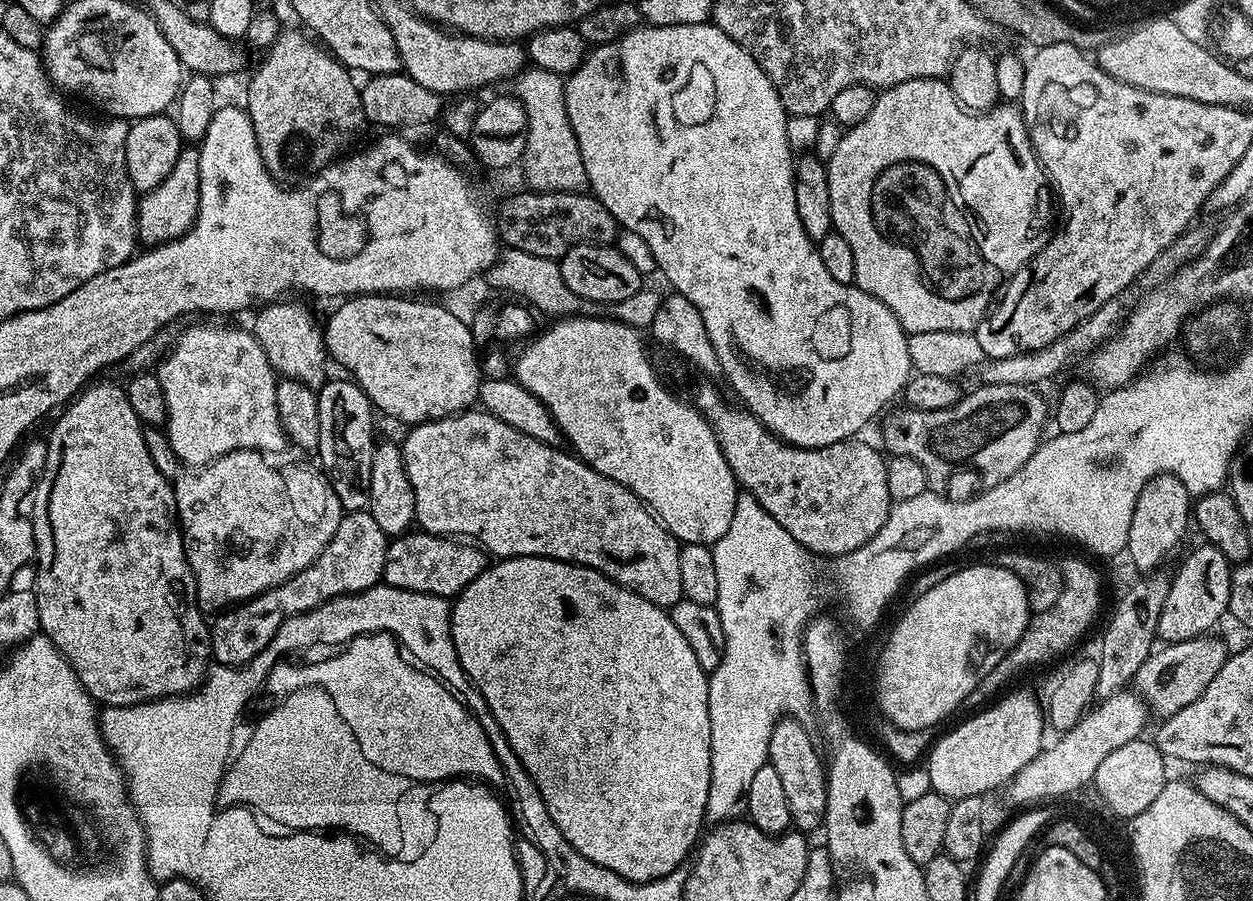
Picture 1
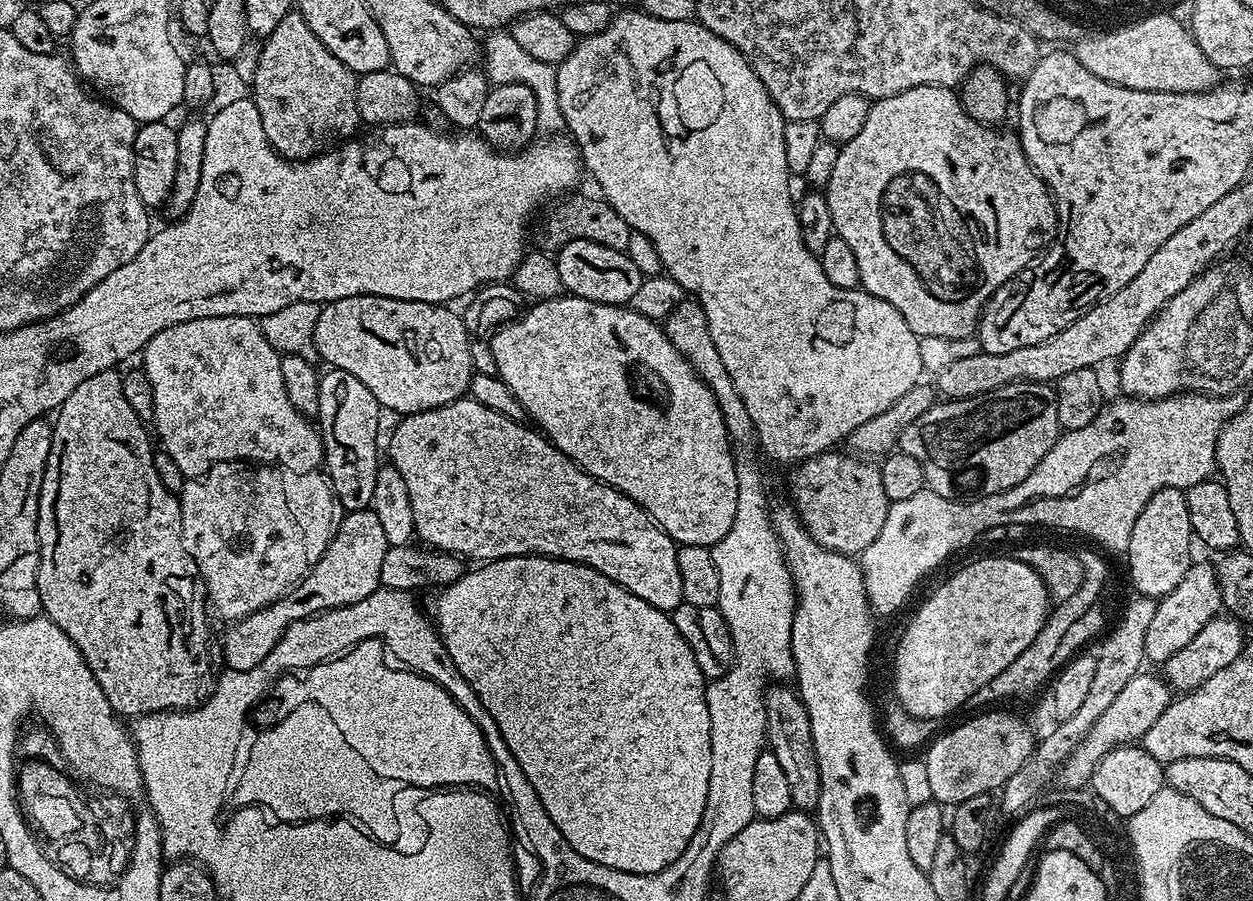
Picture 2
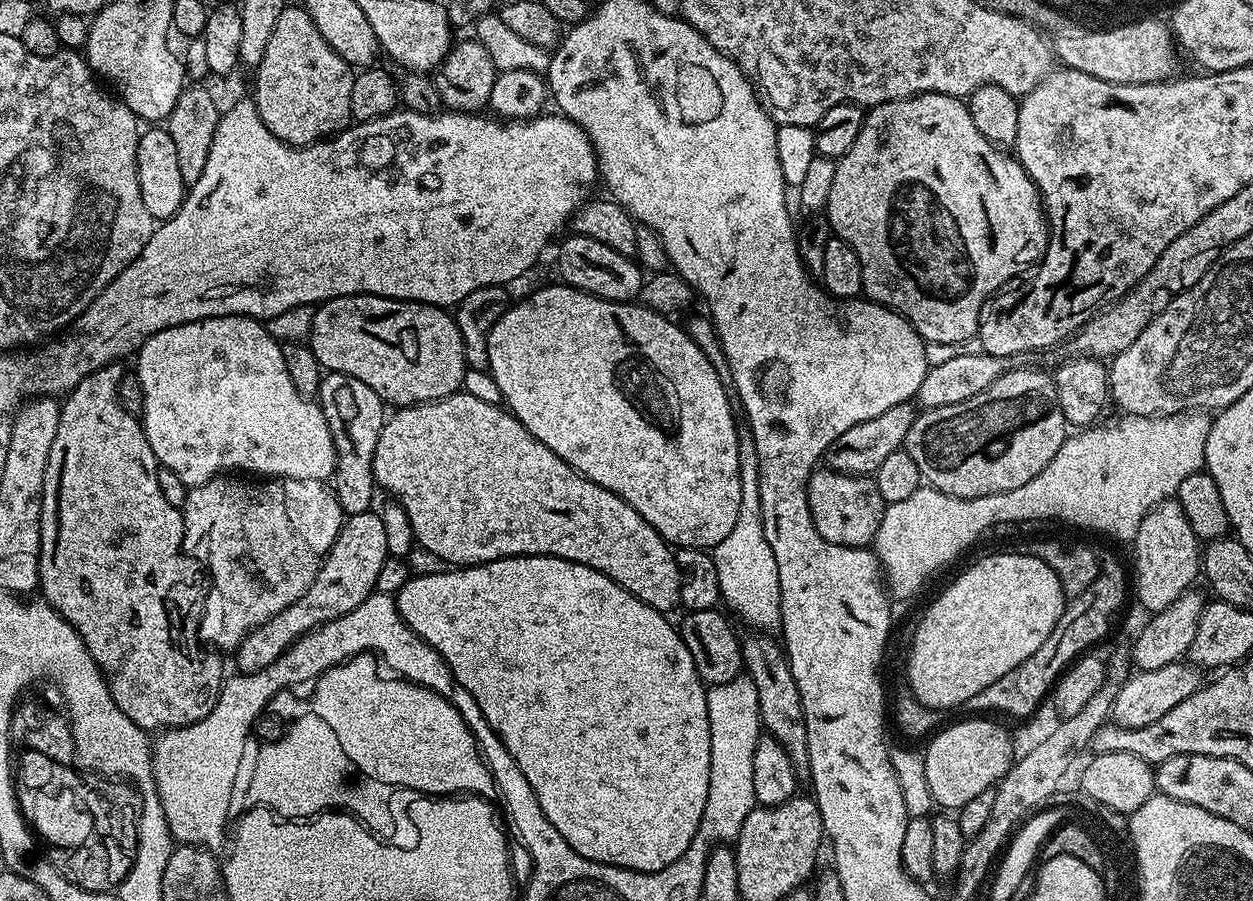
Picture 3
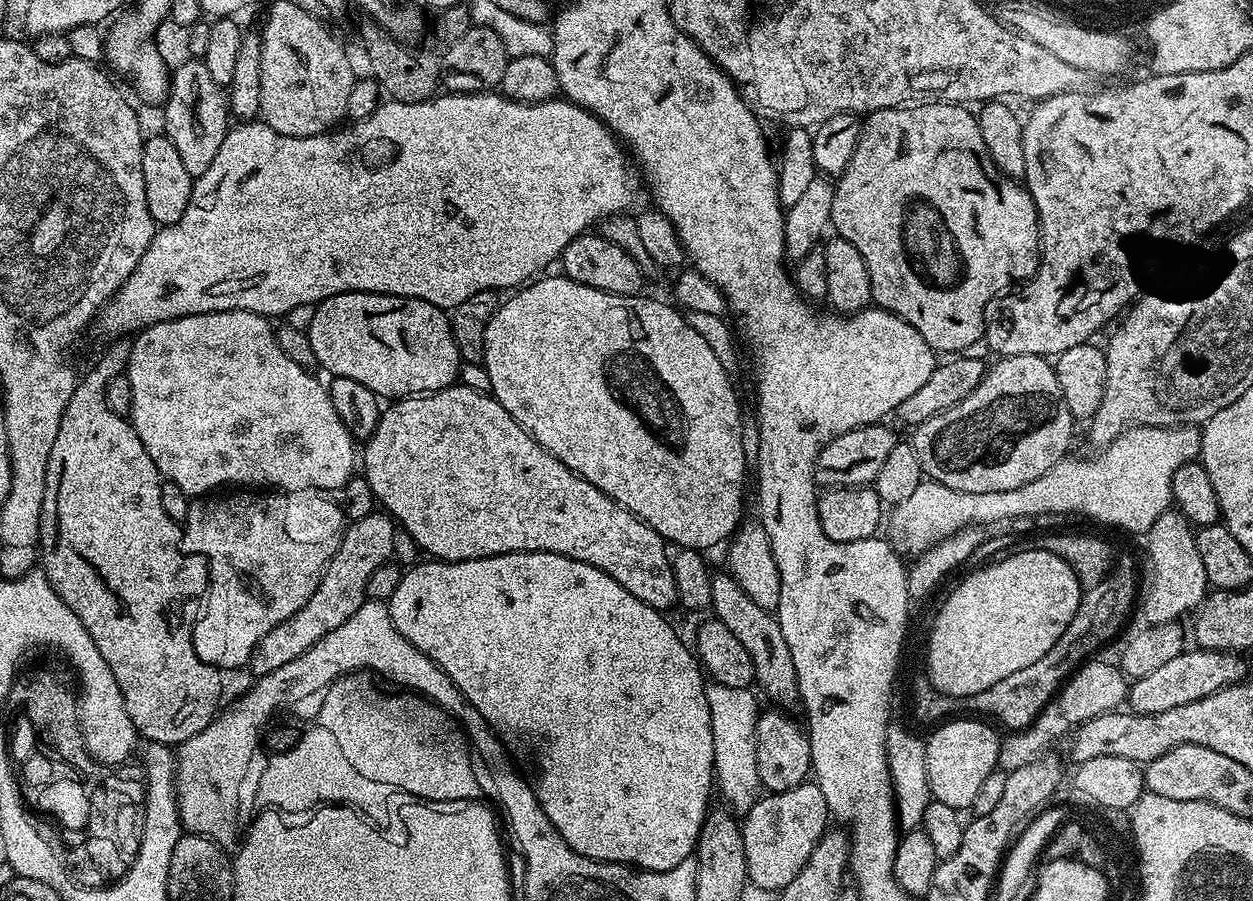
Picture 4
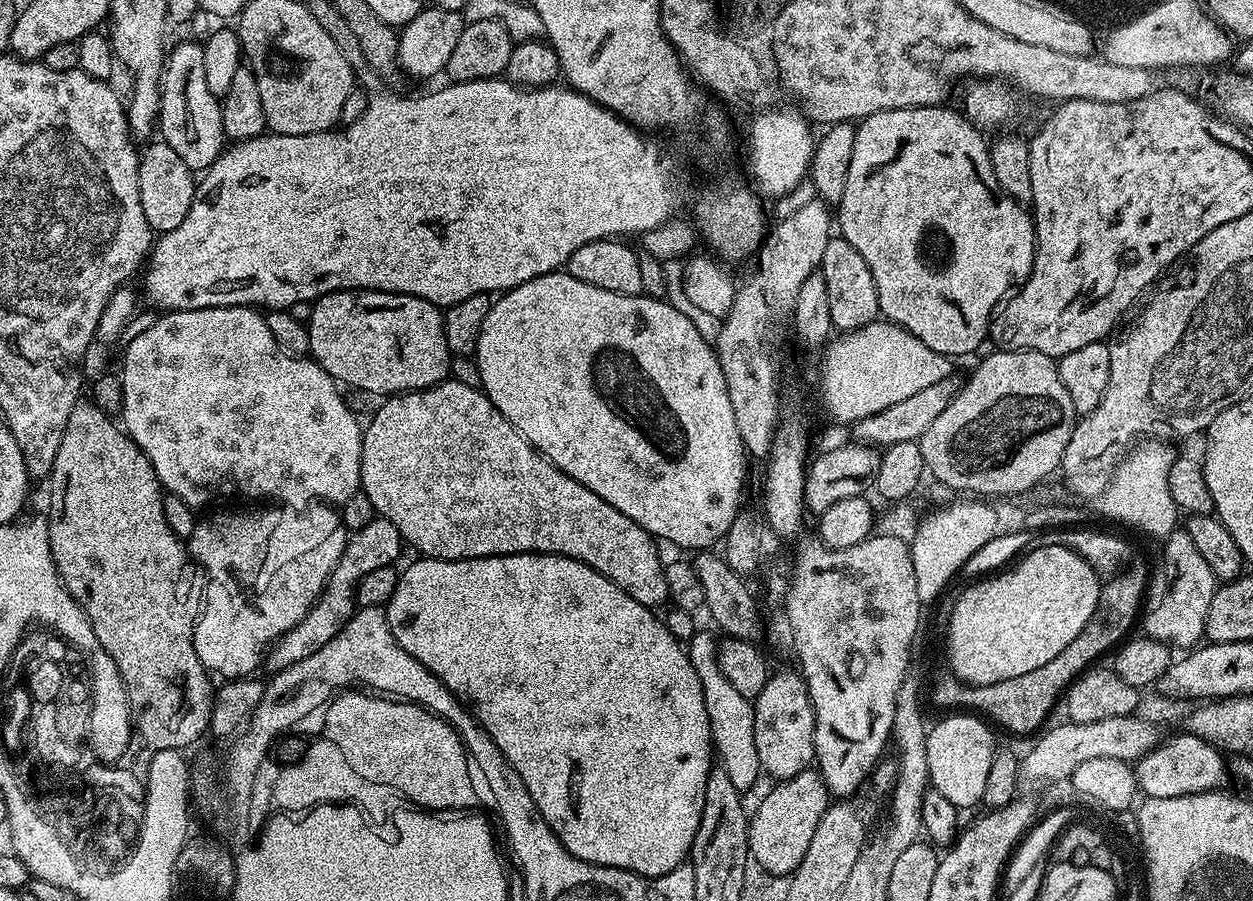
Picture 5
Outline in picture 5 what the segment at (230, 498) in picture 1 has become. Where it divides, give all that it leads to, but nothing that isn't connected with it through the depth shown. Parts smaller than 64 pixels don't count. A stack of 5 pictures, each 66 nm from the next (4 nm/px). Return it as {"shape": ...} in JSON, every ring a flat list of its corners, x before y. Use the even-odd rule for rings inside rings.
{"shape":[[324,502,313,503,313,508,309,512,287,512,284,506,244,506,241,512,216,512,213,516,197,519,194,526,194,534,187,537,186,547,193,560,200,565,205,577,204,599,202,601,202,611,196,619,196,629,194,630,194,650,202,662,202,666,207,668,209,673,220,675,220,678,248,678,257,667,261,667,262,661,269,648,276,643,280,637,284,636,316,604,316,599,324,591,324,583,330,578,338,558,342,558,342,550,348,545,350,535,342,521,340,521,339,511,335,507,329,506]]}

